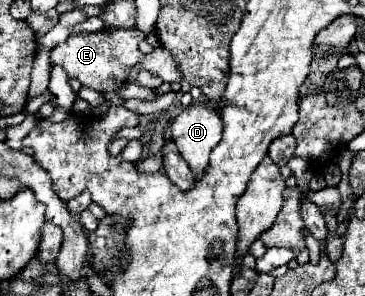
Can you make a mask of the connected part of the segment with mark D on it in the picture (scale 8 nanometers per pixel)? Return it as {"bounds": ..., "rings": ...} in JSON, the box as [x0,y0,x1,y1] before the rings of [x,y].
{"bounds":[172,104,222,176],"rings":[[[204,104],[190,106],[172,120],[174,142],[196,176],[208,168],[210,152],[222,140],[222,128],[220,116]]]}

